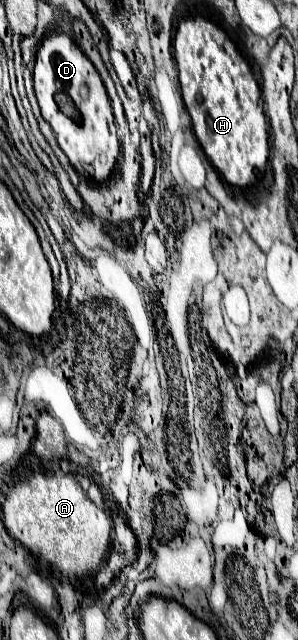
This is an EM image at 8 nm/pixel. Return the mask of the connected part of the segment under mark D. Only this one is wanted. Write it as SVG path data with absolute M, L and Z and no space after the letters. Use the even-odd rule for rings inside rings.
M51 33L47 39L43 39L37 57L35 57L35 71L33 71L33 83L35 83L35 95L41 107L41 115L51 125L55 139L63 153L67 155L69 163L75 167L79 175L83 175L89 181L105 181L111 173L111 169L117 163L119 157L119 141L115 135L115 121L111 103L107 97L107 91L99 79L99 73L95 71L93 63L79 51L79 47L65 35L65 33ZM55 93L67 93L77 109L81 111L81 125L73 123L69 117L65 117L57 103L51 103Z

